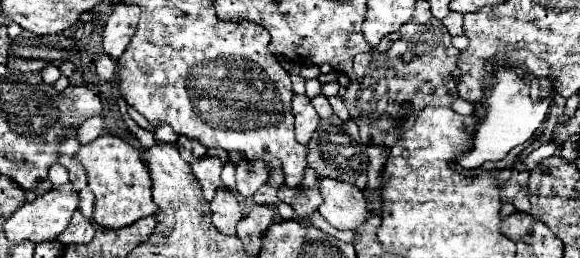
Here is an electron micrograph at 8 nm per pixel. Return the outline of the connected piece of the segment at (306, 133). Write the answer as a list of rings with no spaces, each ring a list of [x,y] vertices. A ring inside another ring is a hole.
[[[294,95],[292,113],[294,113],[294,121],[296,121],[296,139],[306,145],[312,139],[312,133],[316,131],[320,117],[306,95]]]

